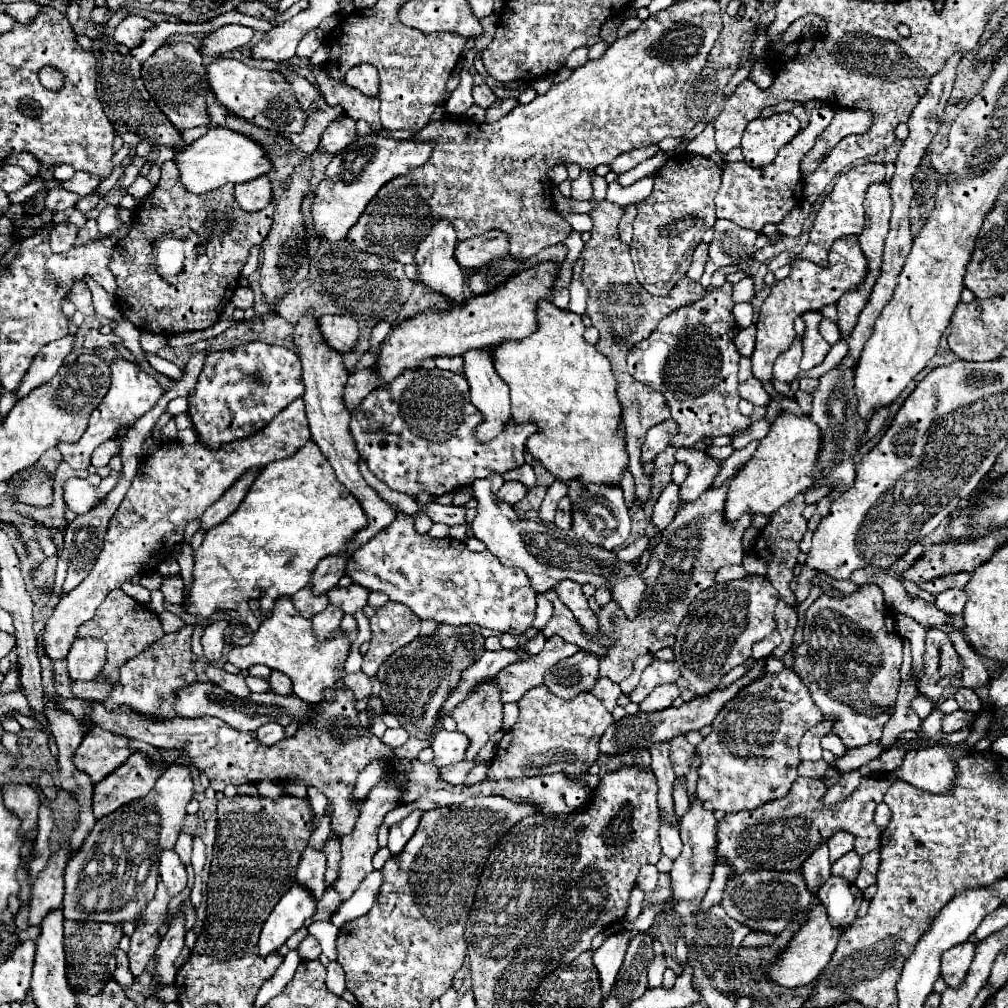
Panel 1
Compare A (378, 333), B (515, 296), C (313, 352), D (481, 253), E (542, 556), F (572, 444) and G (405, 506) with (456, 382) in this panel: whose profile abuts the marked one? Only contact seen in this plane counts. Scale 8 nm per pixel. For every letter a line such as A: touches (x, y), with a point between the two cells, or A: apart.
A: apart
B: touches (400, 373)
C: touches (351, 435)
D: apart
E: touches (486, 476)
F: touches (526, 421)
G: touches (383, 481)

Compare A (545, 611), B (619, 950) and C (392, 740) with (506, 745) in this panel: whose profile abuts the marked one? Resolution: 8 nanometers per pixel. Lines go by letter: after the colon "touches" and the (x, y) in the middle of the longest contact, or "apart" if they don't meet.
A: apart
B: apart
C: apart

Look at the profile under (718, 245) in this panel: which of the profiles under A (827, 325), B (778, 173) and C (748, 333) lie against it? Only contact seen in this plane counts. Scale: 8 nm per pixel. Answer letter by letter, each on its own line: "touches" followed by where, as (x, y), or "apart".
A: apart
B: touches (738, 225)
C: apart

